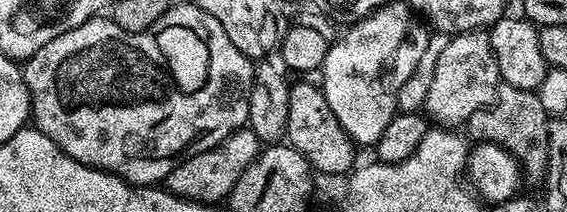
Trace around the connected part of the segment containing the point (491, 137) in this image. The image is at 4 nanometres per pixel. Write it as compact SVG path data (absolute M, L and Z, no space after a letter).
M499 86L494 103L484 109L476 109L472 117L464 124L470 130L469 138L479 143L495 143L504 148L520 168L521 174L530 179L545 180L546 170L550 164L548 149L548 125L551 116L547 114L541 97L533 91Z

